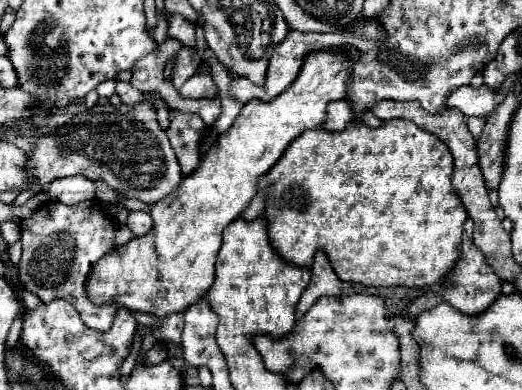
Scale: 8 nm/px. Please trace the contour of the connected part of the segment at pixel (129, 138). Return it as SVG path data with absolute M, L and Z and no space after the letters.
M141 103L129 111L113 111L109 105L97 105L93 111L75 115L55 133L35 141L29 155L29 171L33 171L33 179L41 183L43 191L55 179L83 175L93 181L101 179L127 197L149 205L175 191L181 183L181 167L149 103Z

